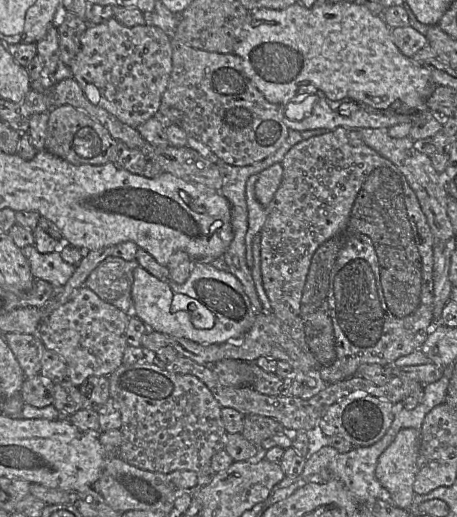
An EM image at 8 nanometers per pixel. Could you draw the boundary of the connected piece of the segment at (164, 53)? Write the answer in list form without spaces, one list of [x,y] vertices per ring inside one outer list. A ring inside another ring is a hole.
[[[111,18],[87,27],[69,68],[91,103],[137,128],[151,117],[159,116],[161,98],[172,71],[171,38],[157,27],[126,27]]]

